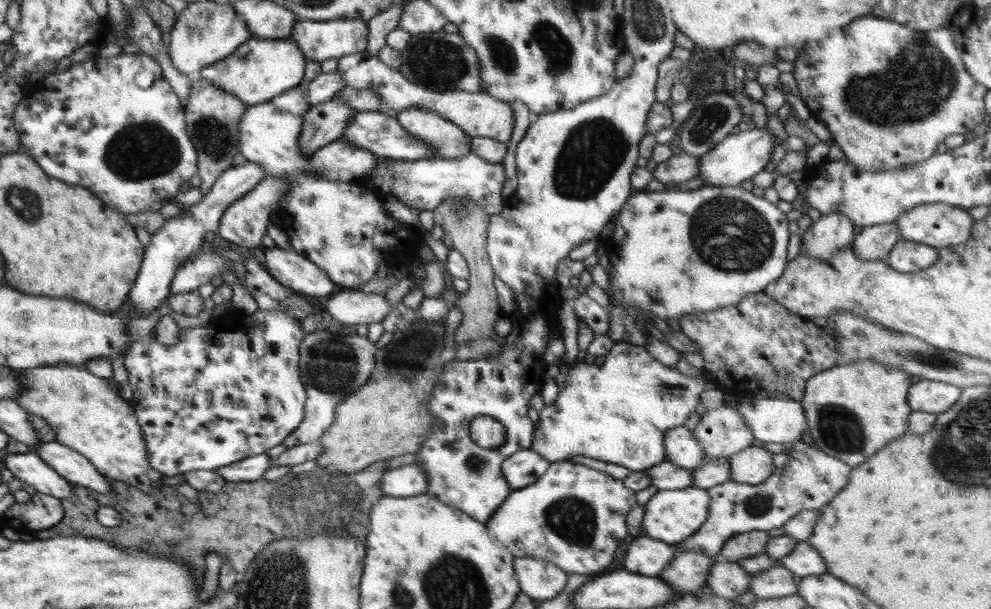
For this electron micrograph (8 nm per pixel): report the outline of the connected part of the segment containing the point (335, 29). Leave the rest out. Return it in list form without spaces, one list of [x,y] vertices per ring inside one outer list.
[[[300,19],[292,27],[290,39],[304,53],[305,58],[322,62],[328,58],[342,58],[348,54],[359,53],[365,50],[368,36],[368,22],[363,20],[330,20],[311,21]]]

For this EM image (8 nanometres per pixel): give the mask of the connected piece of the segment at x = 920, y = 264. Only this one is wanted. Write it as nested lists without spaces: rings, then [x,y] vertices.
[[[902,239],[887,254],[886,263],[900,273],[916,273],[932,266],[938,257],[936,247]]]

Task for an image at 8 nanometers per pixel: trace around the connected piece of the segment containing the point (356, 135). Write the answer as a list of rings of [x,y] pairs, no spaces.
[[[356,111],[352,124],[341,132],[341,138],[348,143],[352,142],[362,149],[378,155],[380,158],[392,157],[394,160],[402,159],[406,161],[432,160],[436,159],[436,152],[432,144],[426,144],[416,137],[412,137],[395,117],[390,117],[386,113],[378,111]]]

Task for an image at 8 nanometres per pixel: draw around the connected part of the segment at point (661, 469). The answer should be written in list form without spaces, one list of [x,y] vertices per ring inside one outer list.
[[[666,460],[643,471],[649,474],[651,485],[656,486],[660,491],[680,490],[693,486],[689,469],[680,468]]]

